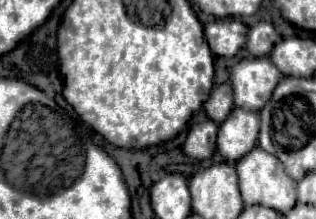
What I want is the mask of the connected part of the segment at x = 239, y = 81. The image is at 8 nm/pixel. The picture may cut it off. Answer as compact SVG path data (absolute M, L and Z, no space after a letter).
M266 56L240 60L230 74L234 104L244 110L258 112L270 100L270 94L280 78L282 72Z

